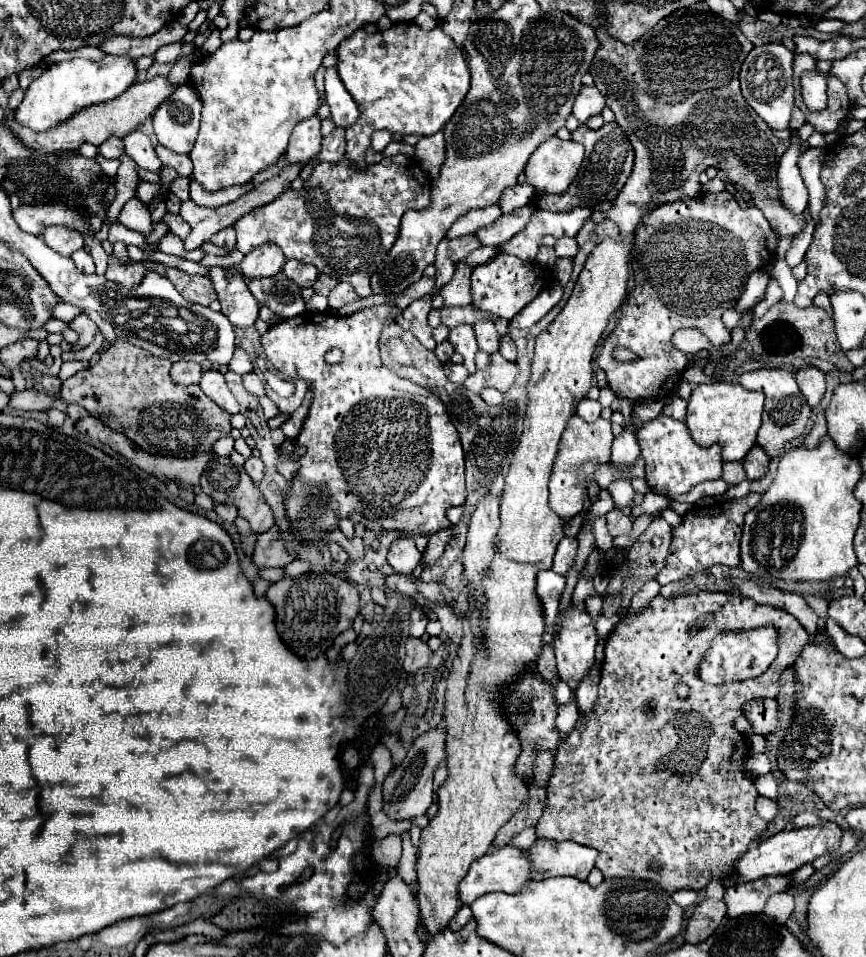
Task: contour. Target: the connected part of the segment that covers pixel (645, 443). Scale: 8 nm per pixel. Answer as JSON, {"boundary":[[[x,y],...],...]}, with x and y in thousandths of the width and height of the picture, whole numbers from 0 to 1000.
{"boundary":[[[762,433],[734,451],[734,460],[741,470],[741,479],[746,481],[746,504],[758,516],[778,520],[794,516],[797,510],[801,510],[806,504],[834,499],[834,466],[822,464],[820,468],[808,468],[799,460],[794,445],[785,439]]]}

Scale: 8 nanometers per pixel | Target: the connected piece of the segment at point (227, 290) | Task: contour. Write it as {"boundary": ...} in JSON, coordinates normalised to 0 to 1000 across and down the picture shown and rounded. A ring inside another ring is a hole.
{"boundary":[[[245,278],[240,290],[252,307],[252,316],[256,320],[256,328],[273,343],[293,341],[298,332],[300,318],[289,307],[282,288],[273,280],[254,280]]]}

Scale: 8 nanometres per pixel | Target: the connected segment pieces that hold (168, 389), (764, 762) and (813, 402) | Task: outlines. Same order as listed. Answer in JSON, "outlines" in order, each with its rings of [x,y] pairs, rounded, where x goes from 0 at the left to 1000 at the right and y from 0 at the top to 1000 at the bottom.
{"outlines":[[[[136,355],[111,382],[72,399],[72,418],[92,422],[120,445],[143,454],[171,474],[208,479],[242,474],[249,460],[266,456],[266,433],[236,414],[231,403],[203,403],[194,391],[196,382],[196,376],[173,372],[173,368]]],[[[866,788],[864,803],[866,803],[866,807],[871,807],[871,811],[882,811],[882,809],[891,807],[891,798],[885,788]]],[[[935,382],[935,385],[921,387],[919,397],[921,397],[921,403],[924,403],[928,416],[933,418],[933,424],[942,426],[954,410],[954,391],[949,387]]]]}

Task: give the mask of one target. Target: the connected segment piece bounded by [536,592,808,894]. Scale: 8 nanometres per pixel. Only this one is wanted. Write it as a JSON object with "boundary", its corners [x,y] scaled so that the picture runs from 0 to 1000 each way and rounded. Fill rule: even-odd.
{"boundary":[[[806,619],[806,621],[794,621],[794,623],[783,623],[778,627],[769,627],[758,623],[751,633],[734,644],[730,650],[725,652],[714,652],[709,656],[709,660],[704,662],[700,677],[697,677],[697,692],[695,692],[695,708],[693,708],[693,719],[691,719],[691,731],[686,736],[686,744],[679,750],[667,750],[665,761],[661,763],[661,767],[647,775],[644,784],[642,784],[642,800],[633,819],[633,836],[630,836],[630,844],[626,855],[621,857],[621,874],[624,876],[635,876],[635,878],[663,878],[667,882],[674,884],[684,884],[693,890],[691,899],[688,899],[688,907],[697,913],[697,920],[707,920],[707,917],[732,917],[732,920],[751,920],[760,926],[764,926],[771,934],[781,932],[781,930],[813,930],[822,920],[834,922],[836,926],[848,924],[848,920],[852,920],[848,915],[848,907],[850,907],[850,899],[855,899],[866,886],[868,882],[875,878],[878,871],[885,869],[887,859],[880,857],[873,848],[873,821],[871,821],[871,811],[864,809],[859,805],[859,794],[866,788],[864,782],[864,771],[859,767],[855,767],[848,761],[848,752],[855,750],[859,746],[859,736],[873,729],[898,729],[898,719],[901,719],[901,704],[917,694],[917,690],[924,685],[924,681],[928,679],[928,675],[933,673],[933,662],[931,658],[924,654],[924,650],[912,644],[910,639],[896,637],[891,633],[880,633],[873,631],[871,627],[861,625],[861,623],[852,623],[852,621],[834,621],[834,619]],[[891,652],[898,660],[898,685],[894,688],[894,692],[889,694],[889,698],[866,711],[850,711],[850,713],[838,713],[831,717],[822,717],[808,711],[806,706],[806,696],[813,690],[813,681],[822,675],[822,669],[834,660],[859,660],[870,656],[880,655]],[[790,713],[792,717],[797,717],[797,727],[794,729],[783,729],[781,725],[781,715]],[[746,734],[753,736],[753,742],[746,744]],[[758,897],[764,901],[764,911],[751,911],[748,909],[748,901]]]}

